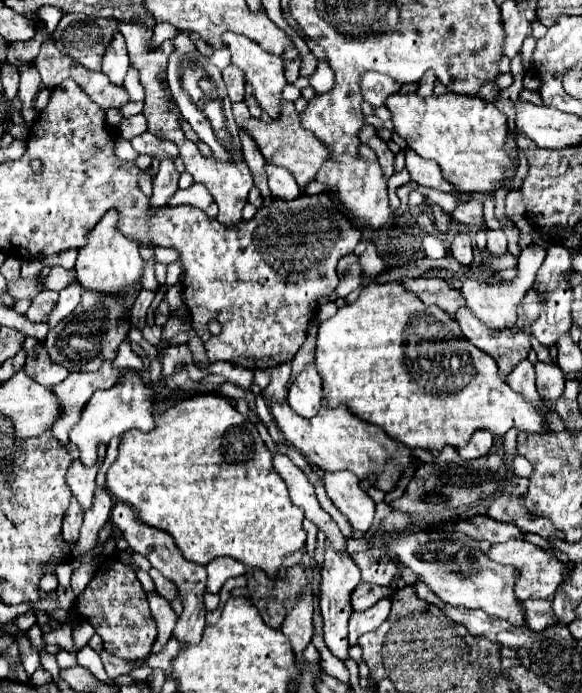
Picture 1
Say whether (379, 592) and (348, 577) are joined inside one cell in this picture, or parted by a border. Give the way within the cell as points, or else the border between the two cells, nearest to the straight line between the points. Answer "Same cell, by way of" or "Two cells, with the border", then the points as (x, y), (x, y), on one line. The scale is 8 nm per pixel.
Two cells, with the border (354, 611), (350, 603), (350, 597), (353, 593), (353, 590), (360, 583)

